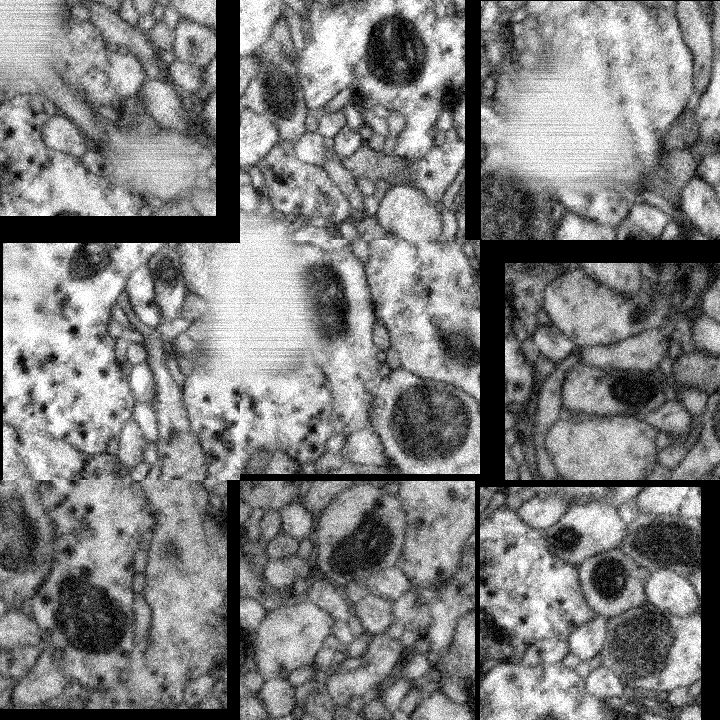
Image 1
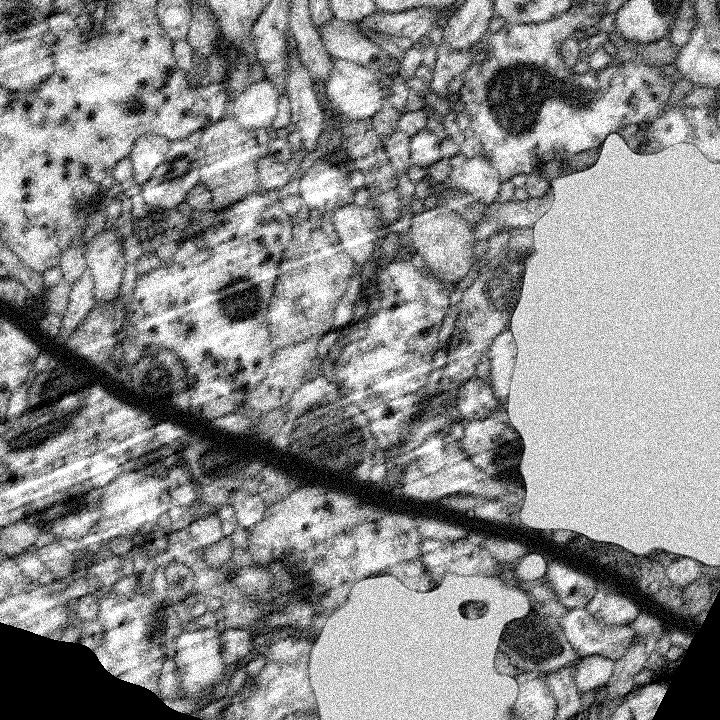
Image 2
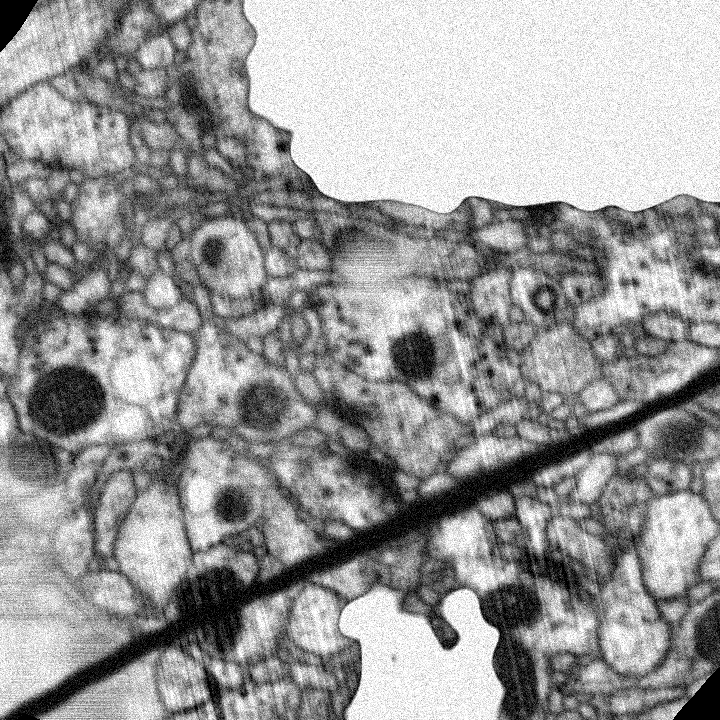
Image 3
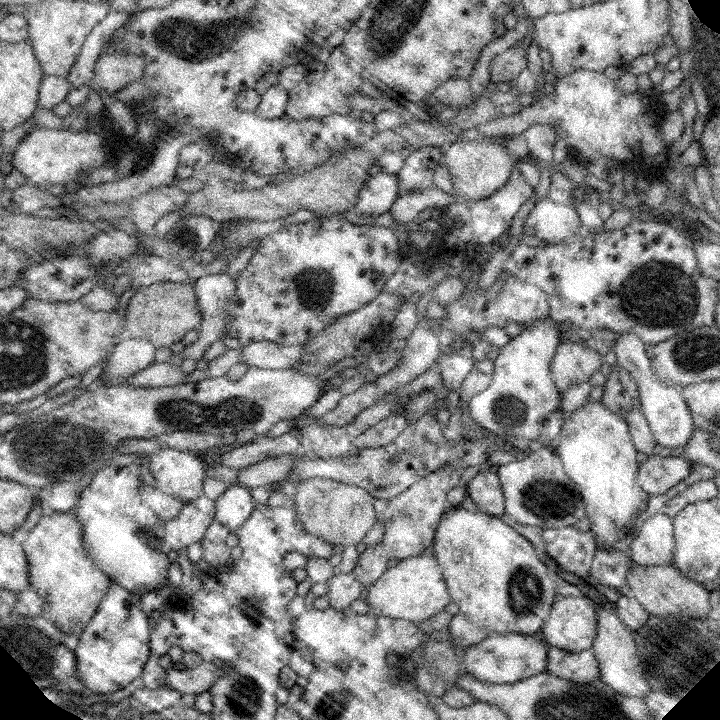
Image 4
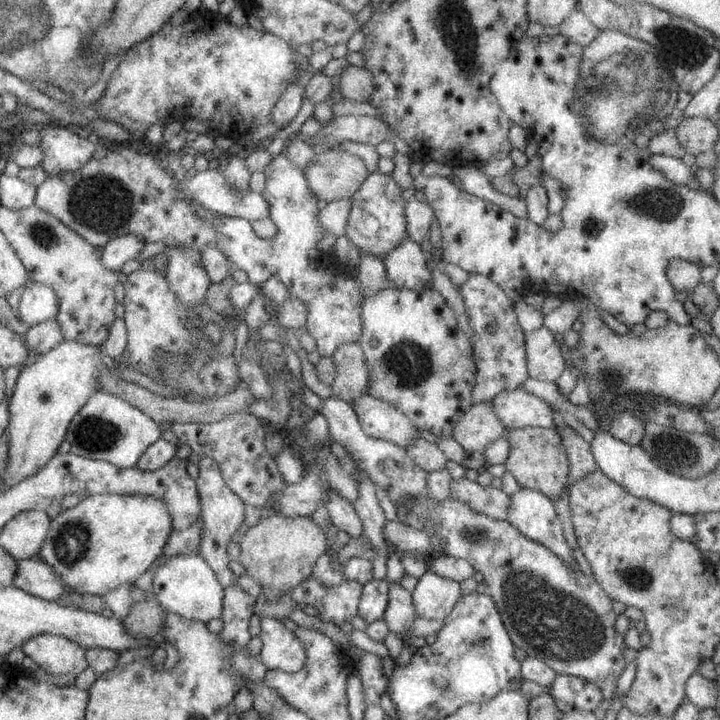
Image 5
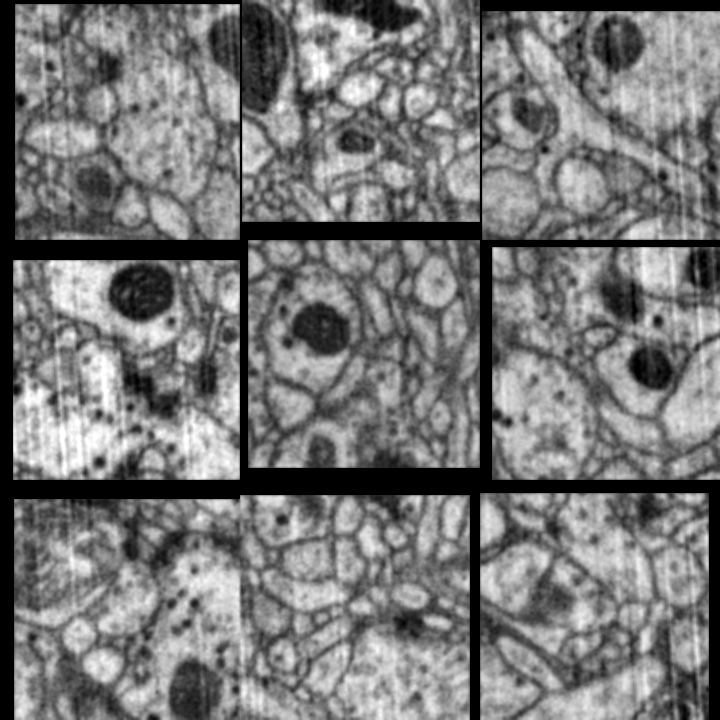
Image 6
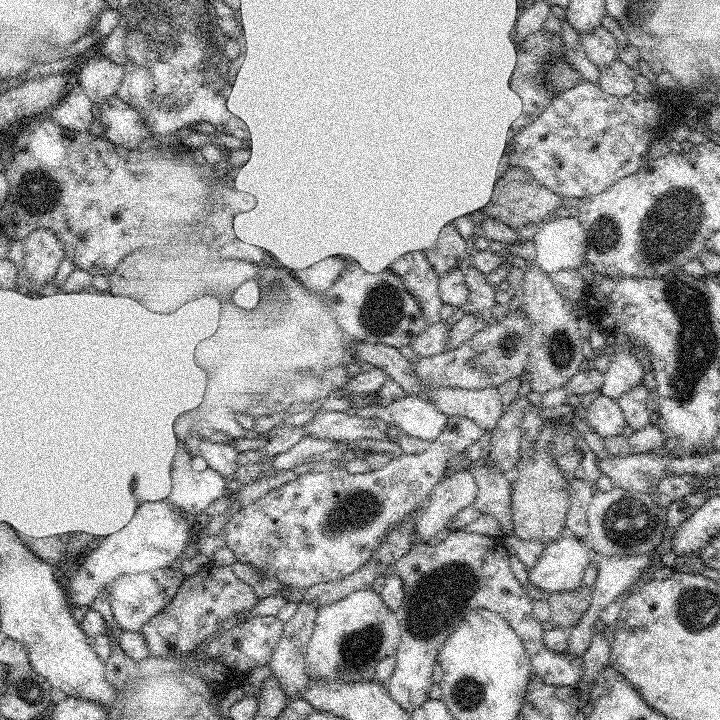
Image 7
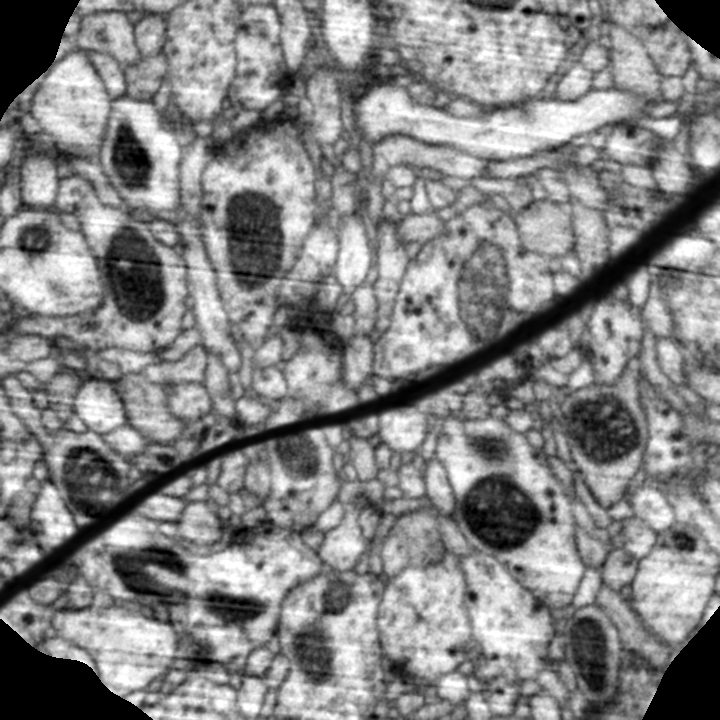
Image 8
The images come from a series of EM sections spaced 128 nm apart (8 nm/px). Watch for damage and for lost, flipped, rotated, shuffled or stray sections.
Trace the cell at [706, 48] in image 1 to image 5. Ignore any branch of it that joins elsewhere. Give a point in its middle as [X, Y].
[58, 654]

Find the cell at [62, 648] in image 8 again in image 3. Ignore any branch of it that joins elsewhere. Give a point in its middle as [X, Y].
[632, 639]

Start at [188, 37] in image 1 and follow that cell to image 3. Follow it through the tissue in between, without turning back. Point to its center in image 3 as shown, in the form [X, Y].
[664, 478]

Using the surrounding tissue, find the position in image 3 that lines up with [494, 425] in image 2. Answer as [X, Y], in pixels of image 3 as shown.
[247, 575]

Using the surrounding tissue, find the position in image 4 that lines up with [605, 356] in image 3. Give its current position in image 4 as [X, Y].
[124, 312]

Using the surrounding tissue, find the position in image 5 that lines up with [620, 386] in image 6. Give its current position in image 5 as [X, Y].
[116, 409]

